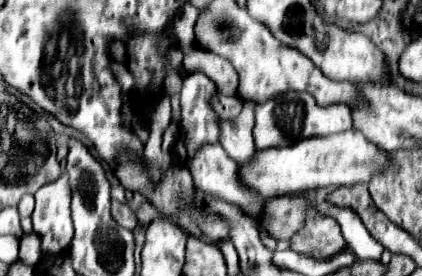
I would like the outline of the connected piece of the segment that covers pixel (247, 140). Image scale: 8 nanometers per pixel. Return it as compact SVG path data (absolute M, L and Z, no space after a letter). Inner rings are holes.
M248 101L242 109L242 113L234 121L220 119L222 125L222 135L220 135L220 145L226 149L226 153L238 163L246 165L252 161L256 155L256 143L252 137L254 129L254 101Z

